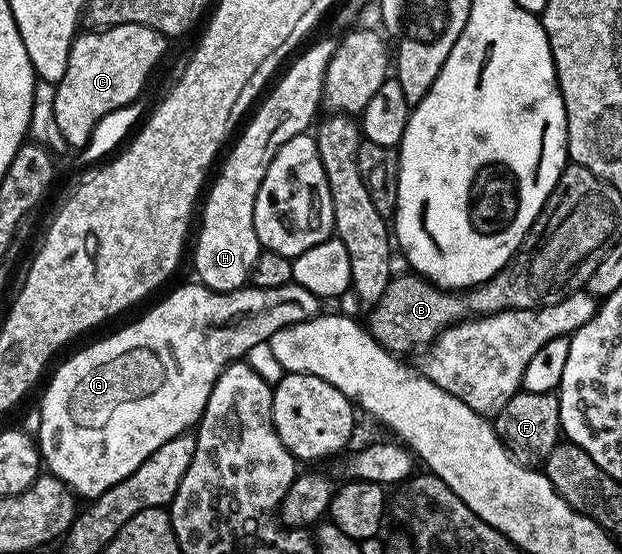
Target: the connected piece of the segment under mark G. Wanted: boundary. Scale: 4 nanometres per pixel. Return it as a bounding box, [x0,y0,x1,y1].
[36,284,320,500]

